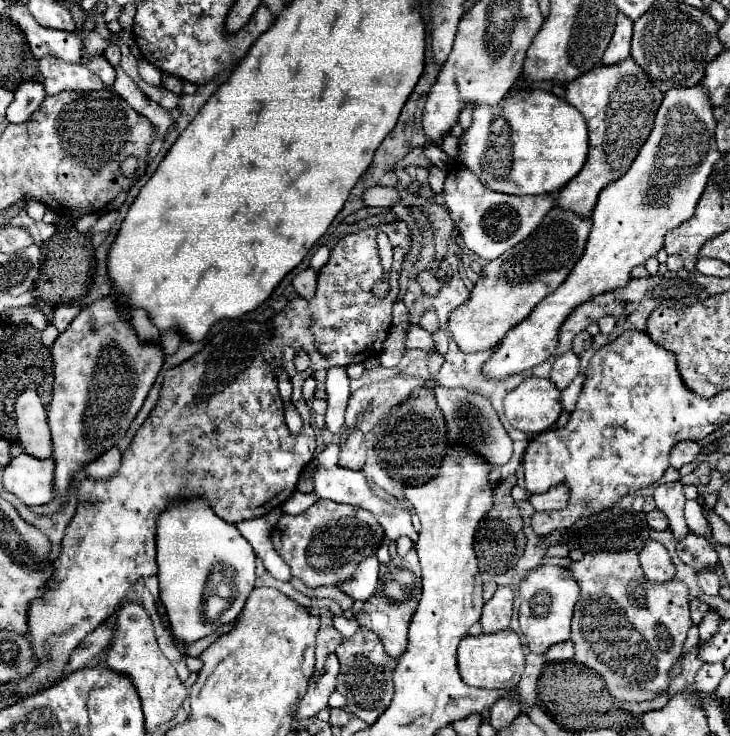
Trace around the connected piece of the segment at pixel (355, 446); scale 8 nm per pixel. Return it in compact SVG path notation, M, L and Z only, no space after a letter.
M349 429L341 435L341 453L339 453L339 465L345 469L363 469L365 465L365 441L363 433L359 429Z

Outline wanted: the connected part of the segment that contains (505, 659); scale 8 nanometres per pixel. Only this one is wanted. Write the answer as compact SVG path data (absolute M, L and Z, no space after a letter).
M503 629L497 633L481 633L477 637L467 635L457 647L457 667L463 683L479 689L515 689L523 669L525 655L517 633L511 629Z

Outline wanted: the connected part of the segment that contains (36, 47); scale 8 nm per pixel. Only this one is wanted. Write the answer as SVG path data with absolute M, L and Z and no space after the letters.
M13 1L7 7L7 15L17 21L17 25L23 29L27 43L31 47L31 53L35 57L45 57L45 55L55 55L61 57L65 61L79 61L79 35L73 33L65 33L65 31L55 31L55 29L45 29L39 27L39 23L33 19L33 15L29 13L27 5L21 5L17 1Z

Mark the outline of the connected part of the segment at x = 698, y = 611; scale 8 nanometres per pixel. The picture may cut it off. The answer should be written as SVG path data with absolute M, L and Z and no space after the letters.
M693 599L691 601L691 621L695 625L699 625L709 611L711 611L711 605L707 605L705 601L699 601L699 599Z

